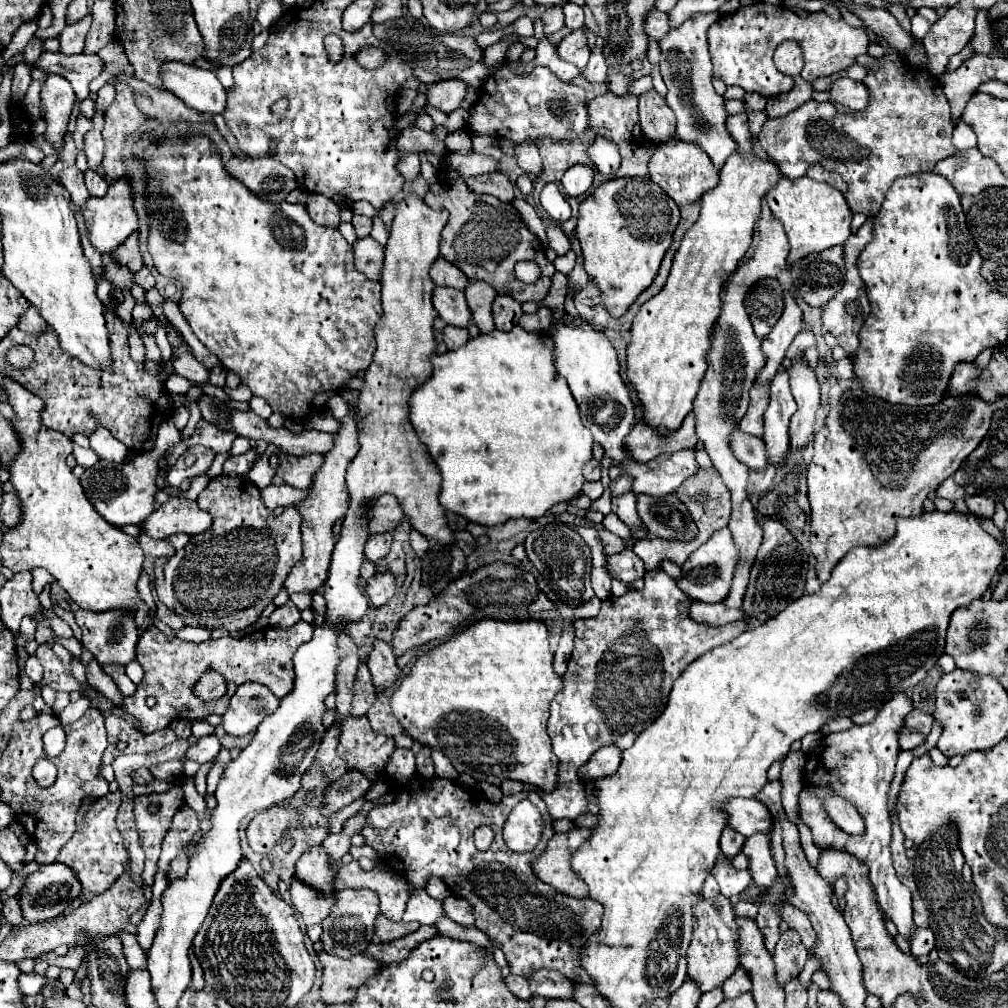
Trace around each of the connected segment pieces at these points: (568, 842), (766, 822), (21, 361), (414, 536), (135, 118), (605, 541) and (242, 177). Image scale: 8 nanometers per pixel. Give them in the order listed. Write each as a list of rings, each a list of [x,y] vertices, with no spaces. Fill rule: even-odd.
[[[572,828],[564,834],[554,834],[538,860],[534,860],[534,874],[566,896],[586,898],[588,886],[570,868],[570,856],[590,834],[592,830],[588,828]]]
[[[732,798],[730,802],[724,802],[722,812],[728,816],[728,828],[749,837],[756,832],[768,834],[772,828],[772,814],[768,808],[758,802],[756,798],[744,800],[744,798]]]
[[[14,346],[10,352],[8,352],[8,360],[18,366],[18,368],[24,368],[30,360],[33,360],[34,353],[28,346]]]
[[[416,530],[410,532],[410,544],[412,544],[412,548],[416,550],[418,556],[424,556],[424,554],[428,552],[428,548],[430,548],[428,538],[426,538],[426,536],[420,536]]]
[[[118,84],[116,100],[106,110],[104,120],[106,120],[106,124],[102,130],[102,138],[104,138],[102,166],[106,170],[106,176],[110,176],[112,180],[118,180],[118,178],[122,178],[122,174],[126,170],[124,156],[122,156],[124,138],[126,138],[126,134],[138,132],[138,128],[142,126],[146,116],[136,108],[134,94],[130,92],[130,88],[124,84]]]
[[[600,528],[600,530],[598,530],[598,538],[600,538],[600,542],[602,542],[606,554],[618,554],[620,550],[626,548],[624,540],[618,538],[616,534],[612,534],[612,532],[606,530],[606,528]]]
[[[234,156],[226,164],[226,170],[244,186],[248,186],[258,198],[268,202],[284,200],[288,192],[292,192],[298,186],[294,172],[282,162],[274,160],[272,156],[252,160],[242,160]]]

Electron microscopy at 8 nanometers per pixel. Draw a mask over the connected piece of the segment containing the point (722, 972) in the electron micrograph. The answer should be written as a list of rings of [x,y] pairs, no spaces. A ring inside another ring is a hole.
[[[720,894],[716,898],[700,900],[698,906],[694,906],[694,930],[686,958],[688,958],[688,978],[700,986],[702,994],[720,988],[724,980],[730,978],[738,968],[736,930],[738,926],[734,922],[732,904],[726,896]]]

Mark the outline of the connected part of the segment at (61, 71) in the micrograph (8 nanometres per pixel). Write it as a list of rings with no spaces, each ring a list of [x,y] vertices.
[[[44,50],[38,58],[38,62],[34,62],[34,68],[44,70],[46,74],[58,74],[64,76],[76,93],[76,102],[70,116],[70,124],[66,134],[70,132],[73,135],[76,129],[76,120],[79,115],[79,104],[82,100],[88,98],[90,90],[88,84],[100,76],[104,62],[100,60],[98,54],[86,56],[86,54],[74,54],[74,56],[66,56],[62,52],[48,52]]]

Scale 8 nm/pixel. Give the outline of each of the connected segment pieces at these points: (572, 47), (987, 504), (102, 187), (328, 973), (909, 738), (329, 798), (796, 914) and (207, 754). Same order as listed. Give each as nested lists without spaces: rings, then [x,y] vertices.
[[[586,26],[580,30],[572,30],[558,46],[556,52],[560,56],[560,60],[574,64],[576,68],[584,70],[590,58],[590,48],[586,42]]]
[[[966,496],[964,500],[966,500],[970,512],[974,512],[974,514],[978,514],[978,516],[984,516],[984,518],[992,518],[992,514],[994,514],[994,500],[992,500],[992,498]]]
[[[86,170],[84,172],[84,178],[86,178],[86,188],[88,188],[88,192],[90,192],[90,196],[104,196],[106,194],[106,190],[108,190],[108,182],[102,178],[102,176],[98,176],[96,172],[92,172],[92,170]]]
[[[318,952],[322,964],[322,988],[320,1000],[324,1004],[344,1004],[356,994],[356,988],[366,982],[382,966],[370,956],[358,954],[354,958],[338,958],[326,952]]]
[[[904,728],[900,732],[900,748],[902,750],[914,750],[914,748],[922,746],[924,742],[926,742],[926,736],[924,734],[918,734],[918,732],[910,730],[910,728]]]
[[[350,770],[346,772],[342,778],[338,778],[334,784],[326,786],[324,790],[324,816],[330,816],[334,812],[338,812],[340,808],[348,806],[350,802],[354,802],[356,798],[362,798],[366,794],[366,790],[370,788],[370,780],[360,774],[358,770]]]
[[[786,902],[786,906],[782,906],[782,920],[800,934],[802,938],[802,944],[812,950],[814,948],[814,942],[816,942],[816,934],[814,934],[814,928],[810,926],[810,920],[806,918],[806,914],[802,914],[802,910],[790,906],[790,902]]]
[[[208,734],[208,736],[198,738],[198,742],[194,746],[190,746],[186,756],[196,760],[196,762],[200,762],[200,764],[204,764],[204,762],[212,762],[218,752],[220,752],[218,738],[214,734]]]

